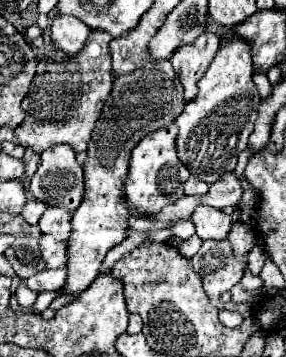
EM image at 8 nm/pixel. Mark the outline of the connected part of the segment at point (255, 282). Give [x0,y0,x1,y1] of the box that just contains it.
[239,268,263,292]

